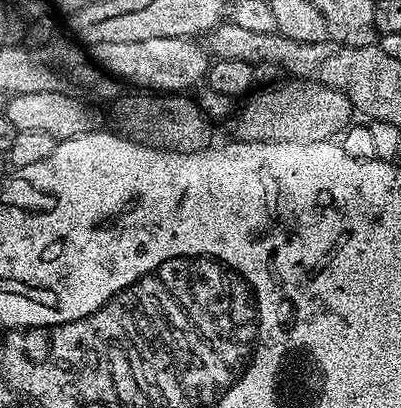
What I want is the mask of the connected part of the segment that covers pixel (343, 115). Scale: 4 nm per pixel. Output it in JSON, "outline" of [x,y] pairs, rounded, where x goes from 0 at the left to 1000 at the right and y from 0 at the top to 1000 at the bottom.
{"outline":[[[731,191],[631,223],[606,248],[606,255],[608,267],[601,275],[596,267],[584,294],[586,341],[663,348],[666,353],[693,348],[815,353],[870,311],[878,294],[873,289],[883,284],[878,252],[863,240],[863,230],[771,196]]]}

